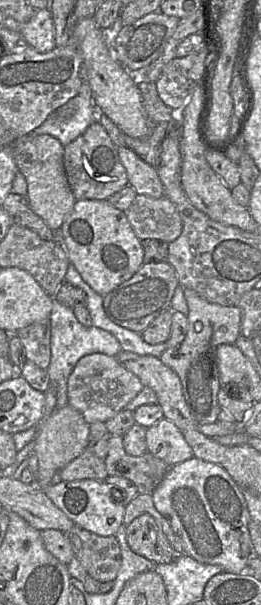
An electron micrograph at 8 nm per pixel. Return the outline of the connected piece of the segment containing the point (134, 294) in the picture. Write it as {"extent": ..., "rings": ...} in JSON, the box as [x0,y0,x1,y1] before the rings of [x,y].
{"extent":[103,261,179,333],"rings":[[[168,261],[144,262],[129,280],[103,296],[103,308],[115,324],[141,333],[158,315],[170,309],[172,297],[179,285],[176,271]]]}

